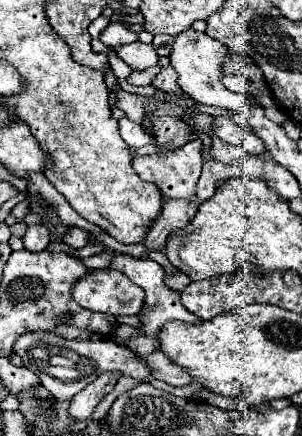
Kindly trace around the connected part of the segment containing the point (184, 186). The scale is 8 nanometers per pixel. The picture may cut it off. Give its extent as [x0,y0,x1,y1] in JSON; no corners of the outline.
[133,139,203,199]

